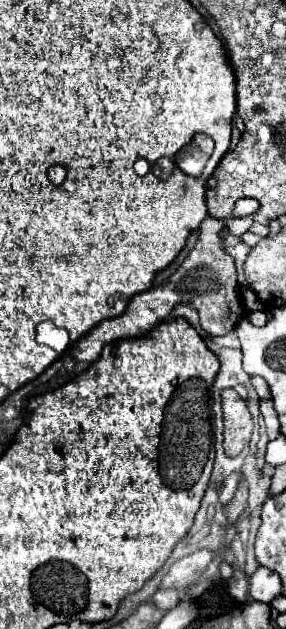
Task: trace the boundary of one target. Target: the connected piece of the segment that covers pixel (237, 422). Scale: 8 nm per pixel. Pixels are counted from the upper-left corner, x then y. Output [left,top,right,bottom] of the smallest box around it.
[222,391,252,455]

